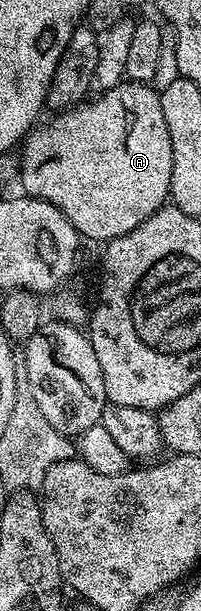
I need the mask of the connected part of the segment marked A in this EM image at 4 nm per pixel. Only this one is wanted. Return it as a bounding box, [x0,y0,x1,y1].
[18,81,172,241]

